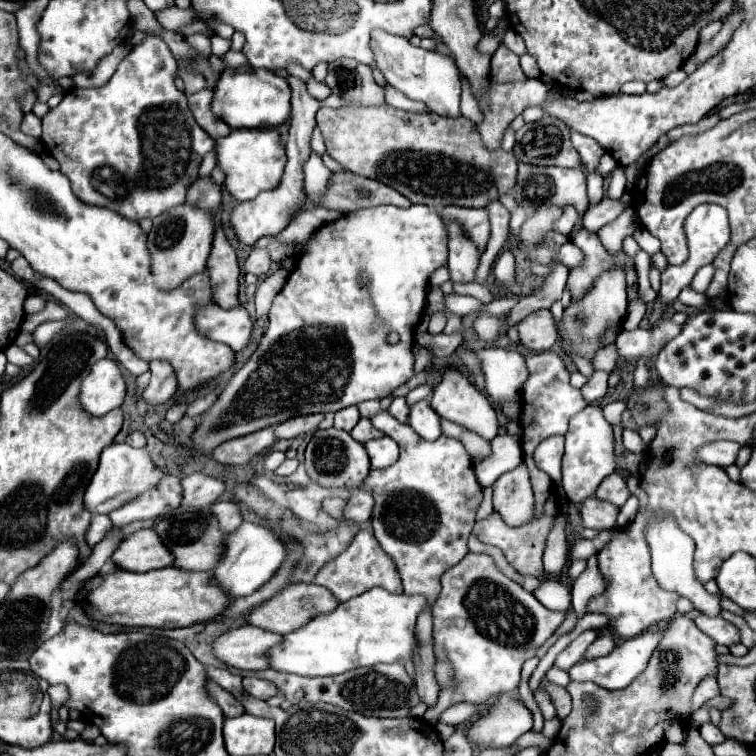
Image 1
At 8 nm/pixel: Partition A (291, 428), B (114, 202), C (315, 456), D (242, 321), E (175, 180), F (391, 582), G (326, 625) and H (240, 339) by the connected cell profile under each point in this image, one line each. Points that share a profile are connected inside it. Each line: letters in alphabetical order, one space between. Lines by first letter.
A
B E
C
D H
F
G

